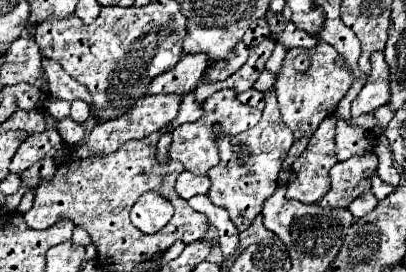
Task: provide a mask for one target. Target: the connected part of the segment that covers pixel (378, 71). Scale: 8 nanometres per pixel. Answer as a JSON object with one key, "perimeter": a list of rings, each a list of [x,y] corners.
{"perimeter":[[[374,53],[372,57],[372,71],[370,77],[366,81],[366,85],[362,87],[362,91],[358,93],[358,97],[352,101],[352,109],[350,109],[350,117],[356,119],[364,113],[374,113],[378,107],[382,107],[384,103],[388,103],[388,65],[384,61],[384,53]]]}

